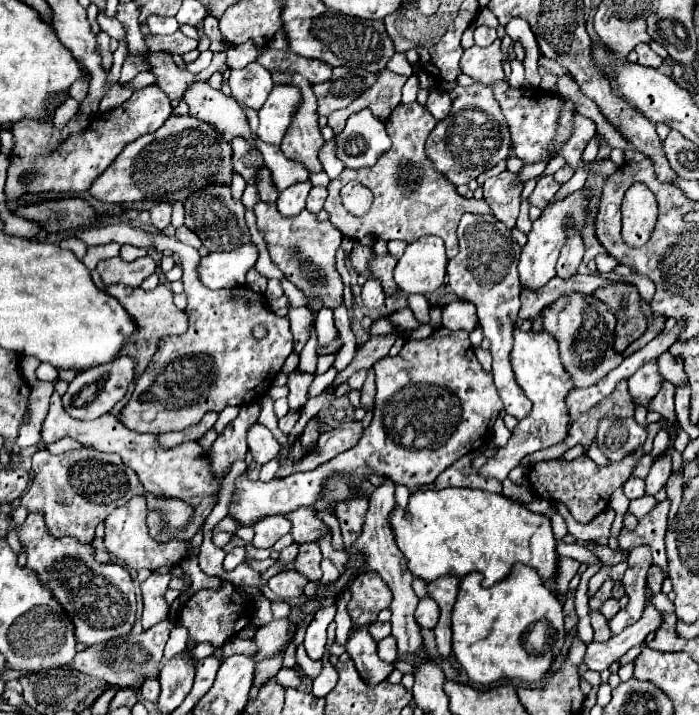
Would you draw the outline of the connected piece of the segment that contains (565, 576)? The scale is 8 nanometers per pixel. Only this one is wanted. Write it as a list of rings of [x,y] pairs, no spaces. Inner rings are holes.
[[[560,558],[558,560],[558,576],[556,576],[556,582],[554,582],[554,588],[558,592],[568,592],[568,582],[578,572],[578,566],[580,564],[572,558]]]

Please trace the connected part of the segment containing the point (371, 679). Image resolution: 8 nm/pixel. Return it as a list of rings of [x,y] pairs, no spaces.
[[[368,626],[352,628],[350,640],[346,644],[346,652],[354,660],[360,676],[368,686],[376,686],[376,682],[386,680],[386,676],[394,670],[394,664],[386,664],[376,654],[376,640],[370,636]]]

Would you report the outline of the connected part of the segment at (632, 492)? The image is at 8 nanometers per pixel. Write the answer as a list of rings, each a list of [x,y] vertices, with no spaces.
[[[630,476],[630,478],[624,482],[622,490],[624,490],[624,494],[626,494],[630,500],[640,498],[640,496],[644,496],[644,480],[638,478],[638,476]]]

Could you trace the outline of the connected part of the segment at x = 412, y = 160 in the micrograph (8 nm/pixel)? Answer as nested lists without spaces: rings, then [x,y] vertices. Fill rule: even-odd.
[[[400,104],[386,120],[386,132],[392,138],[392,148],[378,158],[378,162],[368,170],[350,170],[344,168],[344,172],[330,182],[328,186],[328,198],[324,208],[330,214],[330,222],[348,238],[362,240],[364,236],[372,236],[376,240],[406,240],[416,242],[418,238],[426,234],[440,236],[446,244],[446,256],[454,258],[458,254],[458,240],[456,240],[456,226],[464,212],[476,212],[476,214],[490,214],[490,208],[484,200],[474,200],[460,196],[456,192],[456,186],[444,178],[434,166],[428,154],[424,152],[424,144],[428,134],[434,130],[436,120],[430,112],[424,110],[422,104]],[[348,180],[360,180],[364,186],[368,186],[374,194],[374,204],[366,216],[352,216],[342,208],[340,202],[340,188]]]

